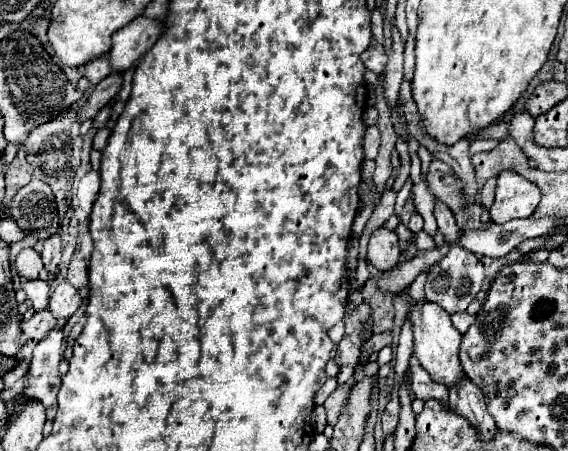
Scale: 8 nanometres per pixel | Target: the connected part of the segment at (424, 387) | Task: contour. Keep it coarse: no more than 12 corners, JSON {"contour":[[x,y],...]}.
{"contour":[[412,354],[406,372],[416,398],[436,398],[448,406],[448,388],[430,380]]}

